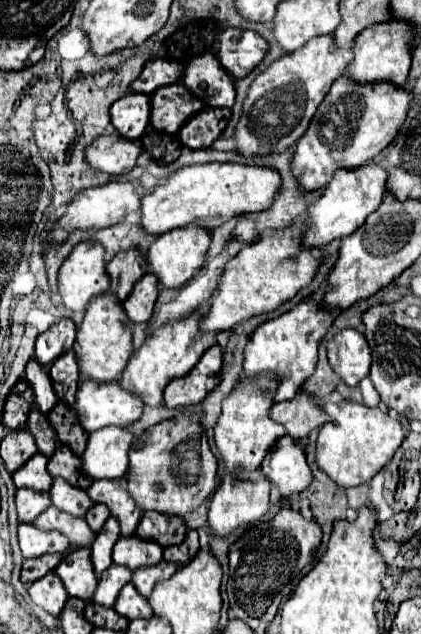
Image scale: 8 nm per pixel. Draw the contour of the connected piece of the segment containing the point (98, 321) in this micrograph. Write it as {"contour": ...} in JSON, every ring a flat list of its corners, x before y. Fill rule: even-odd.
{"contour":[[107,292,105,296,97,296,97,300,89,304,85,318,77,328,77,340,73,352,77,356,79,374,83,380,97,380,97,382,119,380,121,372,125,370,133,354,133,344,131,344,131,322,127,320,123,306,117,304,117,300,113,300,111,292]]}

